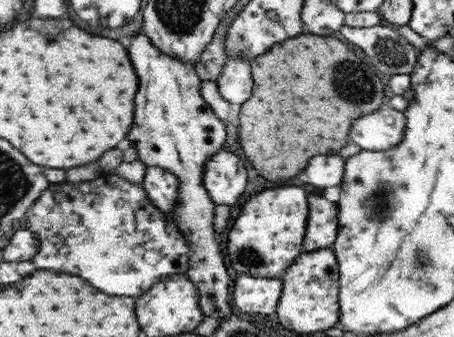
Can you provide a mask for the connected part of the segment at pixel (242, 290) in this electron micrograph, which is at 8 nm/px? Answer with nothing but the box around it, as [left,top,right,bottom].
[234,274,282,314]

